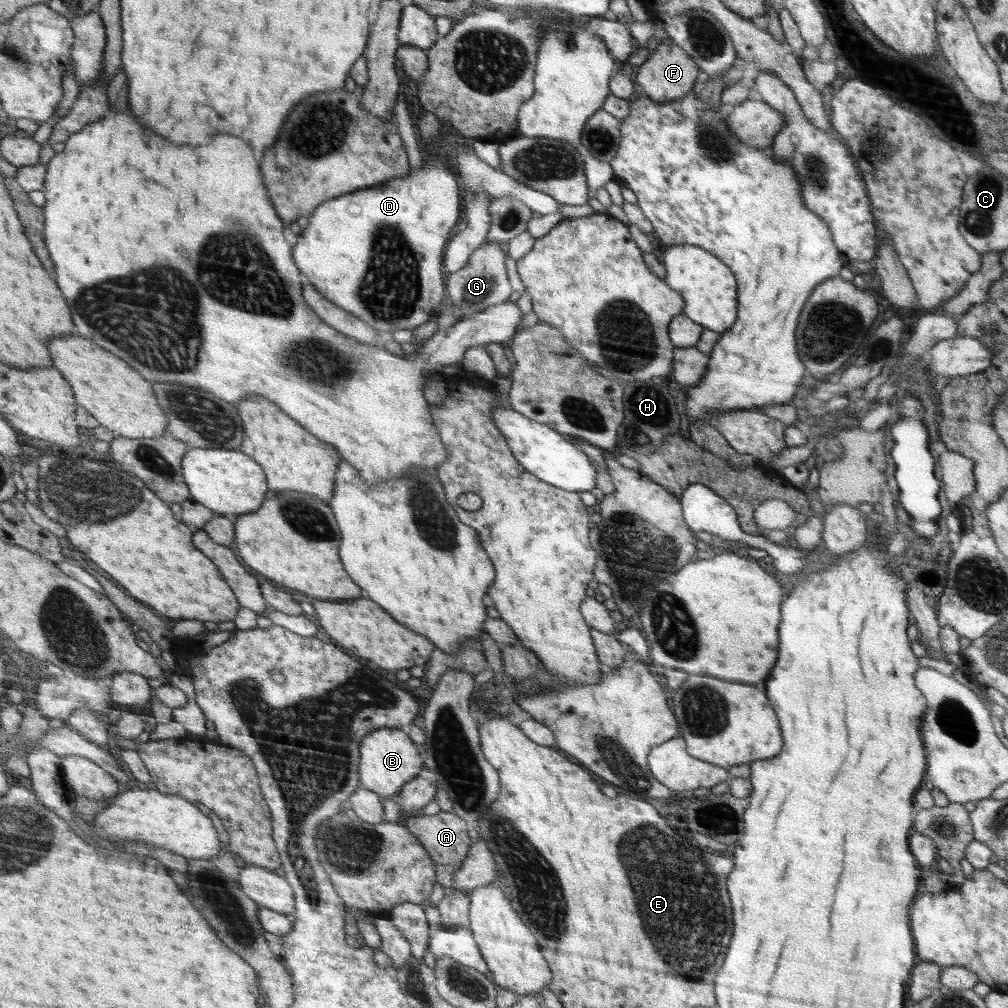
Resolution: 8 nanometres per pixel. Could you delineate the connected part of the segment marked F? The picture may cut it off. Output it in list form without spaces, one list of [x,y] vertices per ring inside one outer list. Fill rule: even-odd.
[[[666,38],[666,41],[658,44],[655,54],[650,55],[644,64],[639,66],[636,80],[651,100],[672,102],[682,99],[684,94],[689,94],[690,90],[693,90],[692,86],[694,86],[698,74],[700,74],[699,65],[692,59],[691,54],[680,49],[680,46],[670,38]]]

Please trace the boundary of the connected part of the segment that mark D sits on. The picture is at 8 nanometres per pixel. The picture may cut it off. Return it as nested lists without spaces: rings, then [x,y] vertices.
[[[432,155],[428,161],[424,162],[420,170],[410,172],[406,176],[392,179],[388,183],[384,183],[372,189],[354,191],[347,195],[323,202],[316,207],[313,216],[309,217],[309,225],[302,229],[302,233],[296,236],[296,252],[292,252],[292,256],[296,258],[296,264],[300,270],[308,276],[308,280],[323,294],[329,301],[332,301],[340,308],[347,309],[348,312],[354,313],[361,317],[372,328],[382,332],[394,332],[395,330],[414,330],[421,324],[426,324],[430,320],[430,316],[436,312],[436,308],[440,306],[442,298],[444,298],[444,282],[442,282],[442,254],[444,254],[444,246],[448,240],[450,230],[456,226],[458,216],[460,216],[460,196],[458,196],[458,180],[454,176],[452,164],[448,160],[448,156]]]

